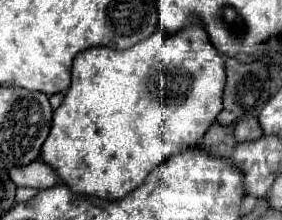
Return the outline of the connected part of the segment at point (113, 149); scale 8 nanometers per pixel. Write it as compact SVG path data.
M198 17L176 33L164 33L160 27L130 49L92 47L74 57L72 83L62 105L54 111L52 129L42 145L42 159L76 193L100 199L122 199L136 189L146 175L166 157L182 151L190 143L200 143L202 135L222 111L222 93L226 83L224 57L212 45L206 27Z

